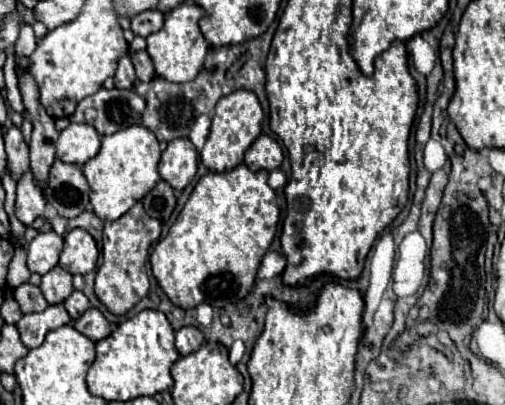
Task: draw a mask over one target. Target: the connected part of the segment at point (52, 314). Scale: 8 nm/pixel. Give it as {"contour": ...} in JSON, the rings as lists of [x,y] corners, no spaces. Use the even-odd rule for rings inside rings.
{"contour":[[[53,304],[47,306],[43,312],[37,314],[25,314],[19,322],[17,322],[17,330],[21,334],[21,340],[27,348],[37,348],[43,344],[45,334],[65,326],[71,322],[71,316],[67,314],[63,304]]]}

